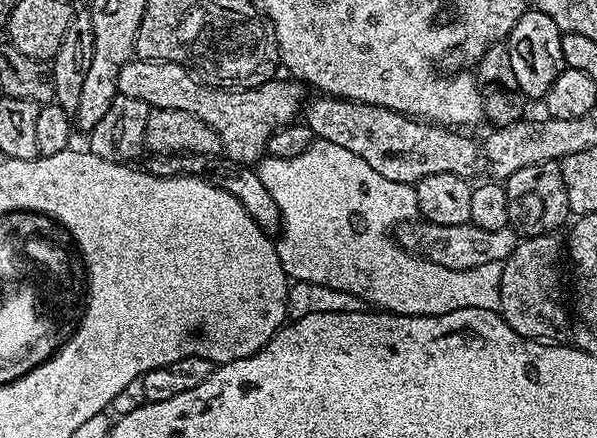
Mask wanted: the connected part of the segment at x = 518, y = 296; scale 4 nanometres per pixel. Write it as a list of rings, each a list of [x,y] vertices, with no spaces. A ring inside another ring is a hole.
[[[546,233],[542,237],[526,237],[525,239],[519,240],[518,245],[512,251],[512,255],[507,257],[505,261],[502,262],[502,274],[500,275],[500,303],[498,304],[497,312],[502,314],[502,318],[508,323],[508,327],[512,327],[512,331],[516,331],[520,335],[524,335],[528,339],[533,341],[540,341],[543,343],[553,342],[555,339],[561,338],[558,337],[562,333],[562,328],[567,328],[568,317],[566,321],[566,309],[568,313],[568,305],[562,302],[562,281],[558,278],[558,260],[564,257],[564,241],[558,238],[558,235],[554,233]]]

